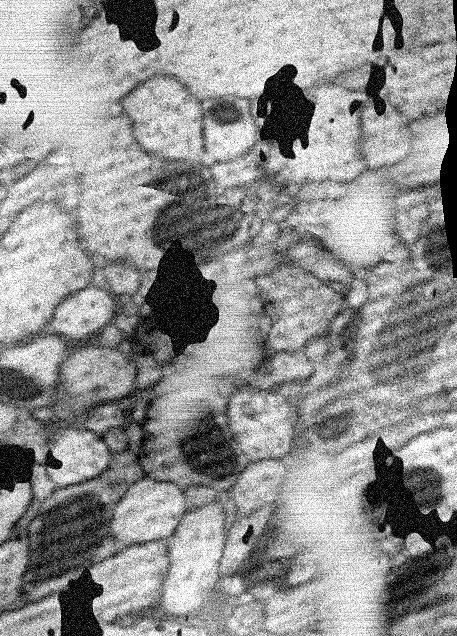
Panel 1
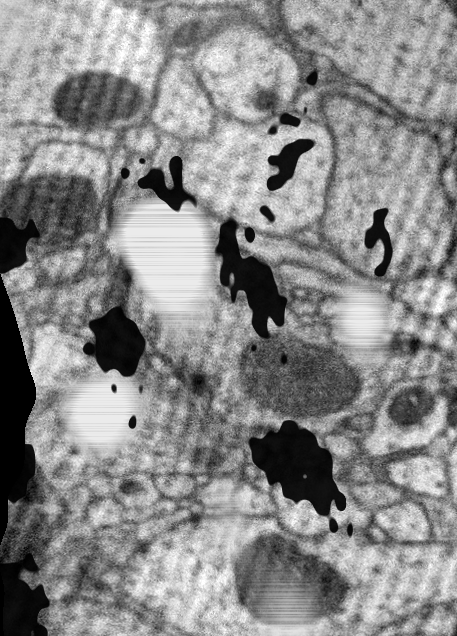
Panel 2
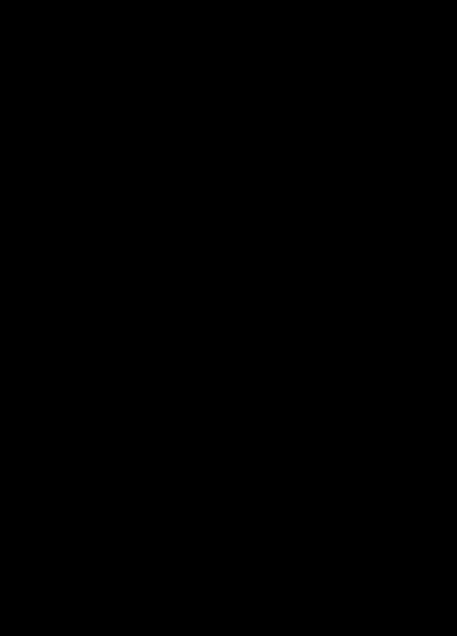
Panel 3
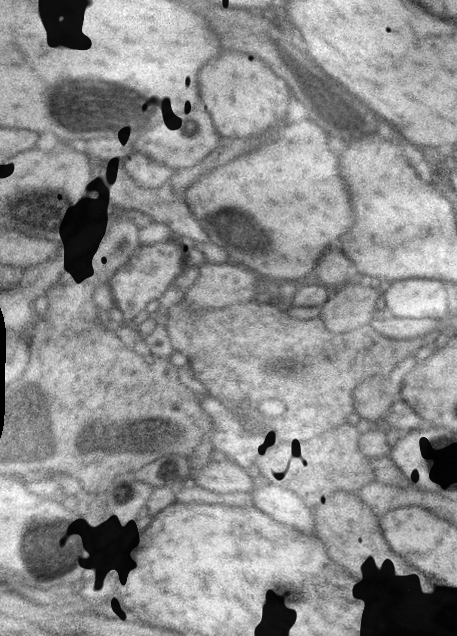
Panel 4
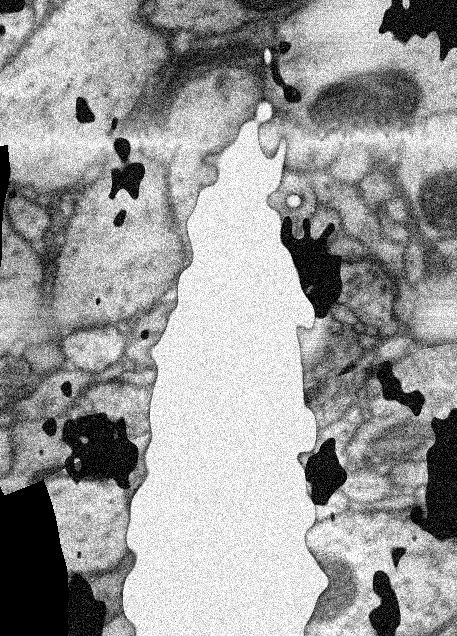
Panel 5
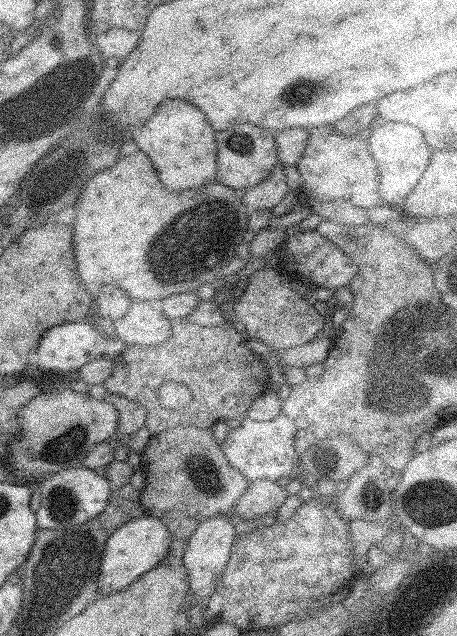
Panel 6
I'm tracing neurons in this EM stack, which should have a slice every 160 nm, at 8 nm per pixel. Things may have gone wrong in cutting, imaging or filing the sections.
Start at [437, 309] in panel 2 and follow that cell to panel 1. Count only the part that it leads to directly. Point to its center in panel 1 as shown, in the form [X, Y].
[82, 313]

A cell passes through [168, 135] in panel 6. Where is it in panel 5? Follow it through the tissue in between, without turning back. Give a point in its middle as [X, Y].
[216, 110]

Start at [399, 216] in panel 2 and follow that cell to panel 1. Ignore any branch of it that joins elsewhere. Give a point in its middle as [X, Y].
[39, 262]

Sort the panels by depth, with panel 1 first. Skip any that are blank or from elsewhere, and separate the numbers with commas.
1, 6, 4, 5, 2

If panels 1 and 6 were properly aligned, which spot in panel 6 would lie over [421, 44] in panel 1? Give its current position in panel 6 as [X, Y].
[430, 71]

